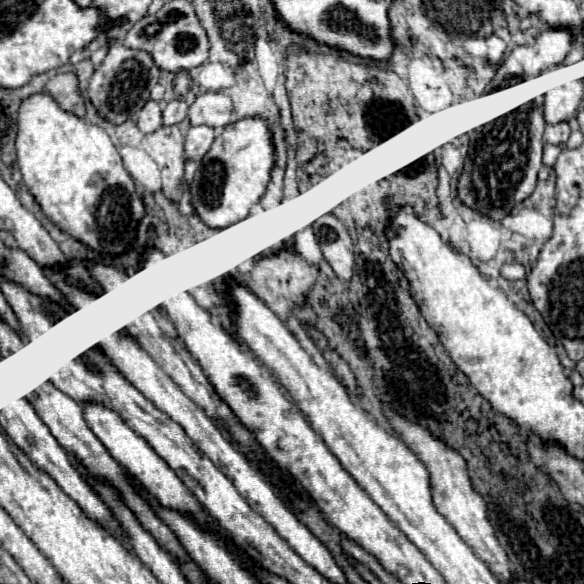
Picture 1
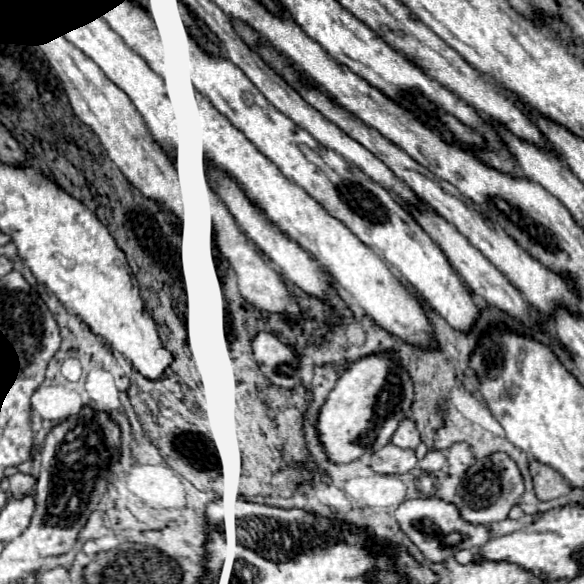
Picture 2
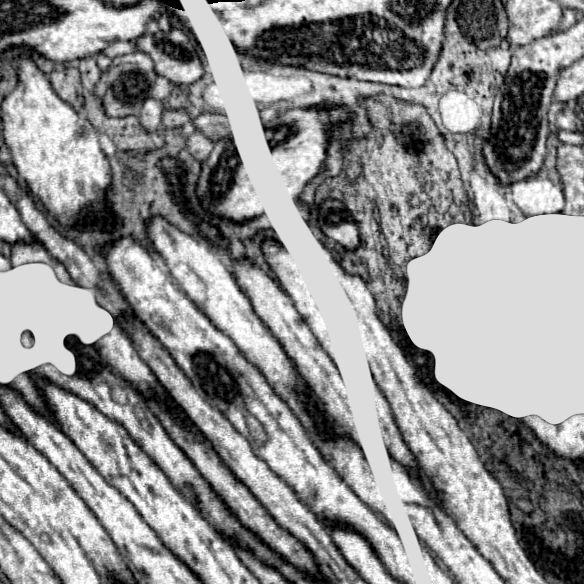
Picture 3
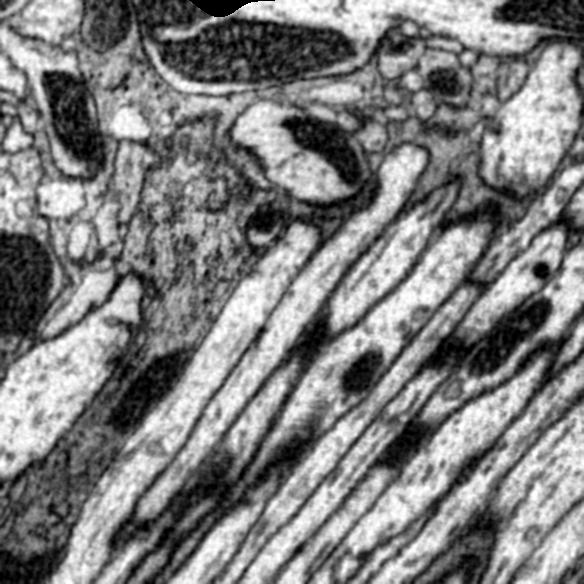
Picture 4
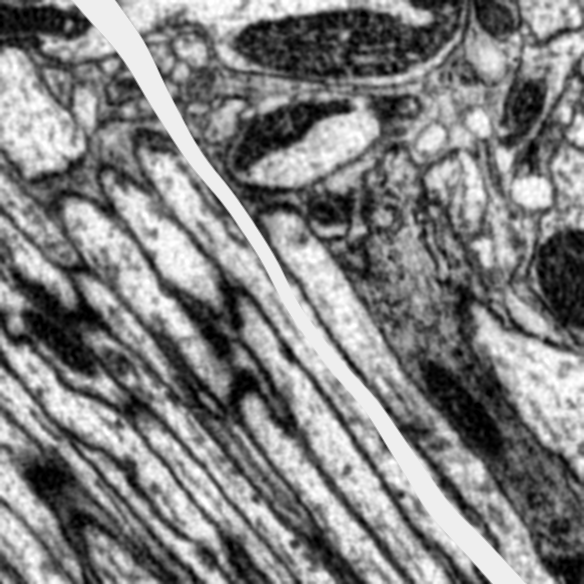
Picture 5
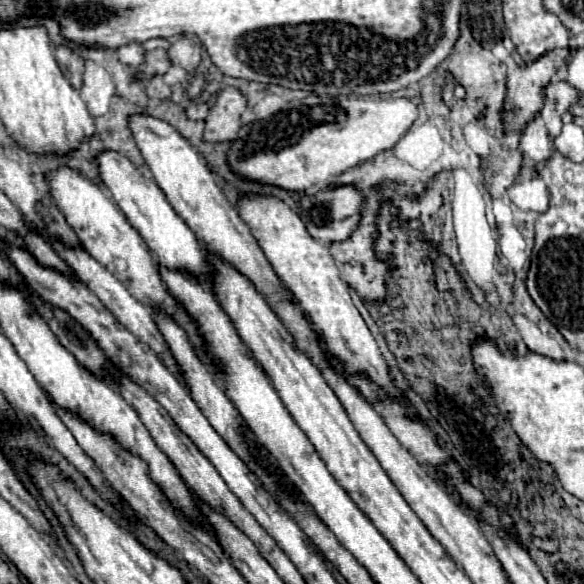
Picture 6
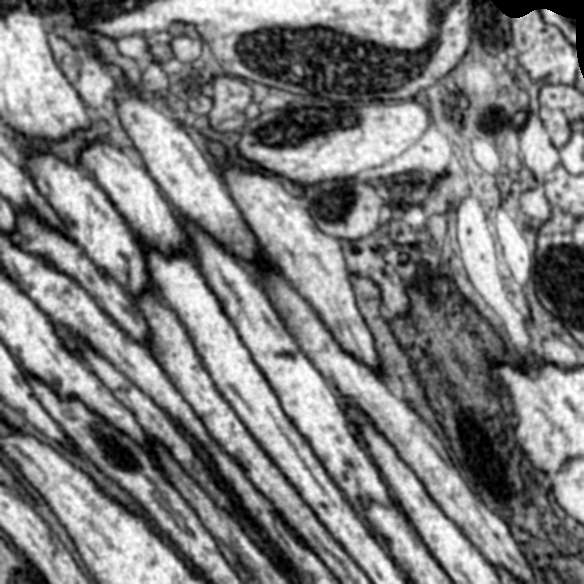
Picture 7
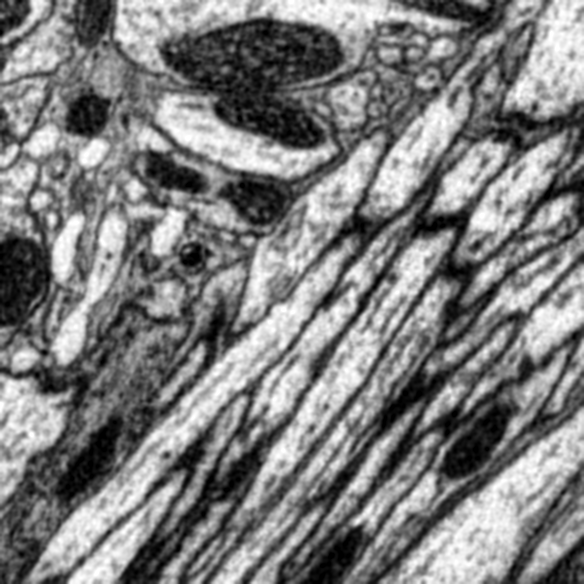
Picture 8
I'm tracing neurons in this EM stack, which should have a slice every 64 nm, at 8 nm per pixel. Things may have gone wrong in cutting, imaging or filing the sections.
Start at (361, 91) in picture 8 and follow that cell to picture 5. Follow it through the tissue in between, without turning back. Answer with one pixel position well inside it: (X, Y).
(224, 123)

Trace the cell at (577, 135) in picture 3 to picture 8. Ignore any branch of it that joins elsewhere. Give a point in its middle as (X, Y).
(4, 160)

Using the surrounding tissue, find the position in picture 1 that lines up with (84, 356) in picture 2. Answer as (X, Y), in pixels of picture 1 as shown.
(499, 266)

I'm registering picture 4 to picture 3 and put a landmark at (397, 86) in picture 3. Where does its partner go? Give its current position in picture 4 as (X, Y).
(204, 92)

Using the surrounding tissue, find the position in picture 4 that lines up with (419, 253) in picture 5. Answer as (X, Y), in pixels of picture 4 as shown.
(169, 257)

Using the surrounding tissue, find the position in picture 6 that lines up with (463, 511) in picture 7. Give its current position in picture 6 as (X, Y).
(467, 499)

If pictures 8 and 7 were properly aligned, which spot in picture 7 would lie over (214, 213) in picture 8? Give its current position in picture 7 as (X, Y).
(380, 215)

